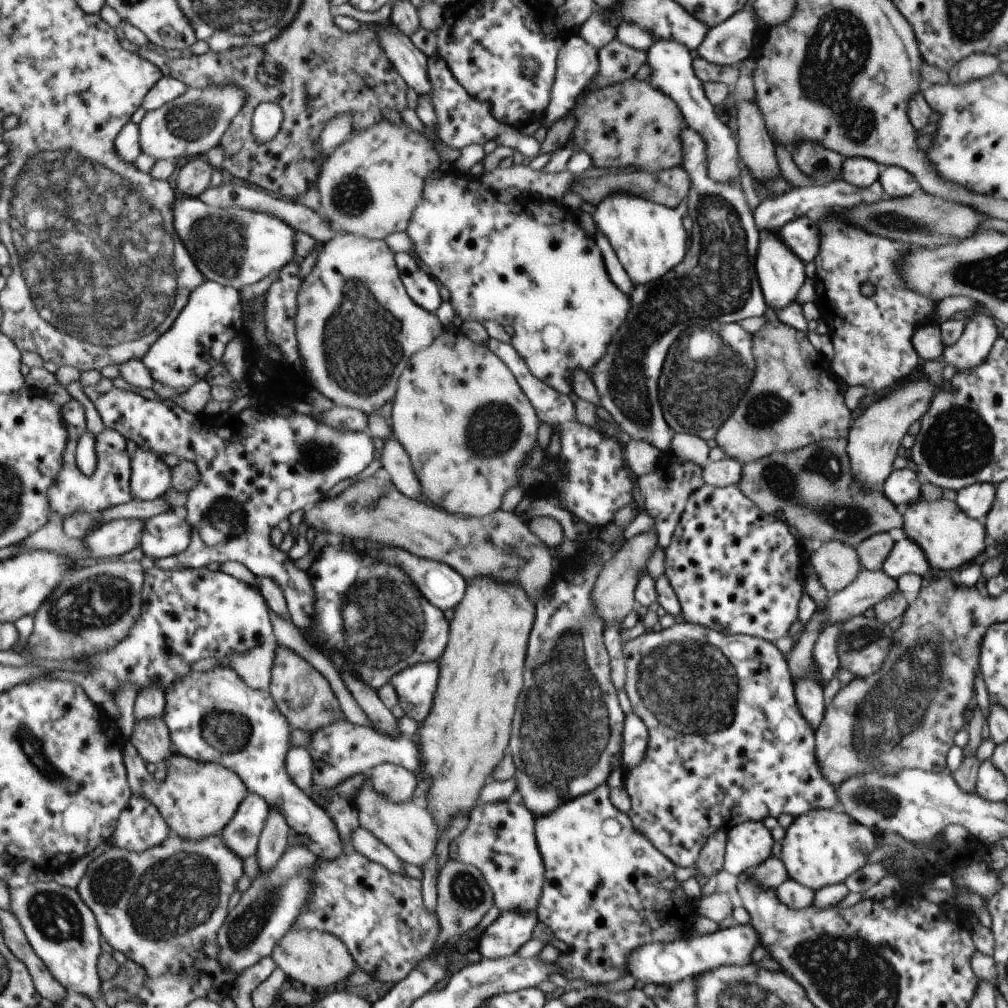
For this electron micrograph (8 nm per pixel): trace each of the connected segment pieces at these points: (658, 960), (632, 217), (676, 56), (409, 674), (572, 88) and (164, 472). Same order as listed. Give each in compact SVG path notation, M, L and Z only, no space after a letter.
M750 923L730 927L702 936L688 936L662 944L653 942L636 948L628 956L628 973L636 980L655 984L657 987L664 984L680 982L684 979L697 978L704 972L712 972L720 966L746 966L752 963L752 952L760 945L760 936Z
M618 192L618 194L606 196L602 202L598 203L596 205L596 212L592 215L592 218L597 226L597 230L608 238L608 242L612 245L616 256L620 260L620 264L628 272L630 280L634 285L640 284L642 286L642 284L646 284L650 280L662 278L663 275L666 275L668 271L672 271L686 258L688 232L686 232L683 220L687 212L688 206L686 201L682 201L678 208L671 209L652 202L652 200L646 200L642 196L632 196L632 194Z
M657 40L656 44L648 49L646 60L651 69L648 84L652 84L656 90L660 90L666 96L671 96L682 109L687 125L704 137L704 142L707 144L708 174L712 180L720 184L741 182L740 166L742 164L740 164L738 154L736 133L718 118L714 106L704 94L703 82L696 77L692 69L693 59L690 51L674 40Z
M423 662L411 665L390 678L399 707L406 716L419 724L428 716L438 684L439 663Z
M578 33L572 34L572 38L565 40L562 50L559 51L559 70L556 71L555 84L551 90L551 103L548 110L544 112L542 124L550 127L560 118L572 113L576 101L584 92L585 87L590 83L599 69L598 49L590 46Z
M139 447L133 457L134 499L153 501L162 498L173 487L174 474L166 460L152 450Z

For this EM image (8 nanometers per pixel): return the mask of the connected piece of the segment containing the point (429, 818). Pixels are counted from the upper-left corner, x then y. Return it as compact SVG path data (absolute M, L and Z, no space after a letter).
M365 772L366 780L354 794L354 804L359 813L359 826L371 832L384 846L388 846L399 859L414 866L422 866L435 856L439 840L439 825L427 808L421 808L414 801L396 802L382 796L372 786L372 774Z

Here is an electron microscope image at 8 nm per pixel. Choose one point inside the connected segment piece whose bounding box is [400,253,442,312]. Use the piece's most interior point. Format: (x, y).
(422, 287)

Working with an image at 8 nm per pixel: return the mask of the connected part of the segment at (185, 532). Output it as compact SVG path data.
M185 511L167 512L148 519L141 548L156 560L175 557L192 546L192 533Z

